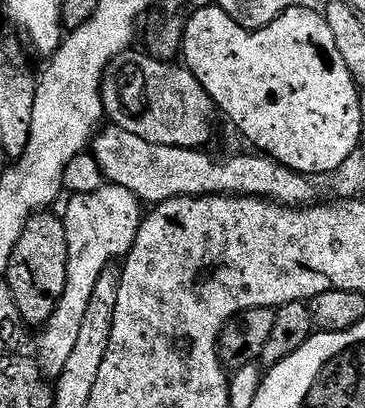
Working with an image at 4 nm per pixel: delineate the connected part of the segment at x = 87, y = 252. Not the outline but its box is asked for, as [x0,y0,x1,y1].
[34,185,142,377]

